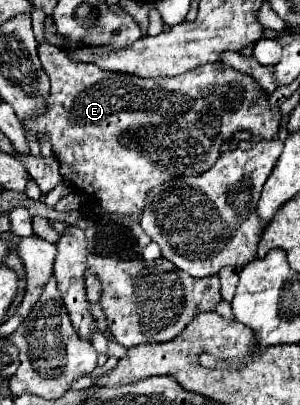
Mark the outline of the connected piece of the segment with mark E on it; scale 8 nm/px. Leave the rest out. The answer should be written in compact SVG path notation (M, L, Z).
M47 42L39 44L37 50L43 72L51 80L51 92L45 100L45 114L39 114L25 124L37 134L37 138L49 136L53 154L59 160L61 176L77 190L91 194L111 216L131 216L139 222L151 188L165 184L171 178L199 176L209 170L219 158L225 140L237 130L249 130L253 136L265 140L271 140L279 132L279 108L269 108L267 98L251 76L221 62L199 66L199 70L173 78L137 78L73 60L63 48Z

